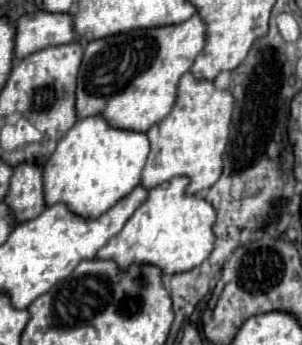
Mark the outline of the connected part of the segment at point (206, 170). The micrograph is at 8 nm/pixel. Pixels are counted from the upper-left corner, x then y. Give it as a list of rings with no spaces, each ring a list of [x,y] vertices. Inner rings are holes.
[[[192,73],[182,75],[174,109],[166,119],[152,125],[146,133],[152,147],[142,171],[142,185],[152,189],[176,175],[188,175],[188,193],[200,193],[212,187],[224,171],[222,155],[228,147],[234,103],[234,95],[228,89],[218,89],[214,81],[198,79]]]

